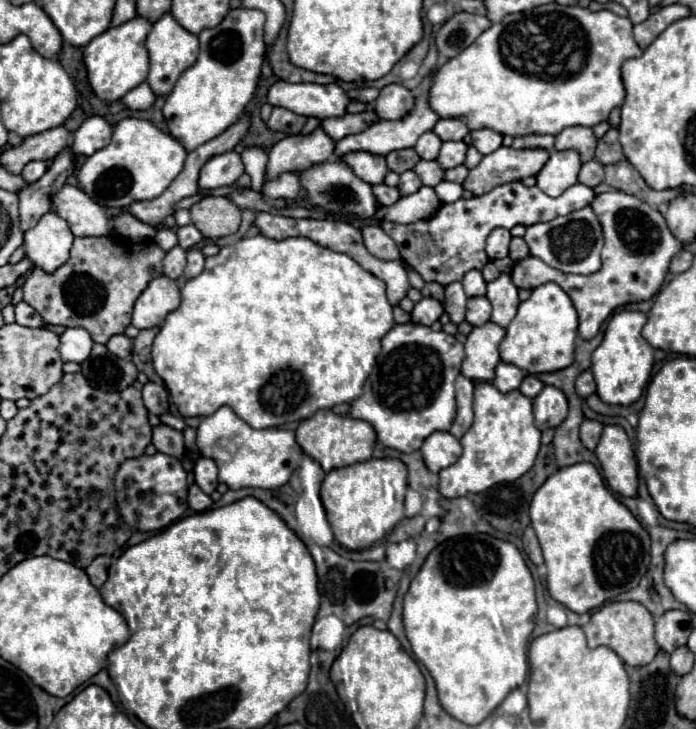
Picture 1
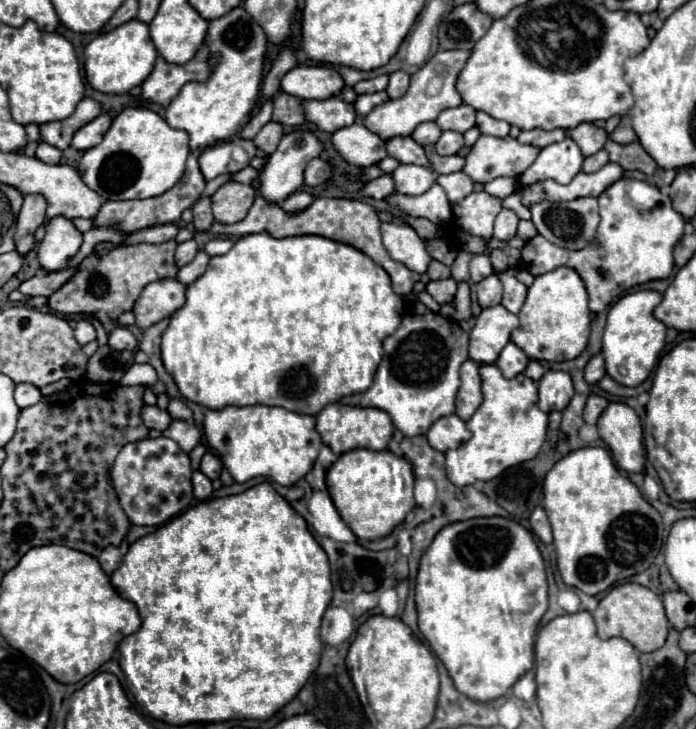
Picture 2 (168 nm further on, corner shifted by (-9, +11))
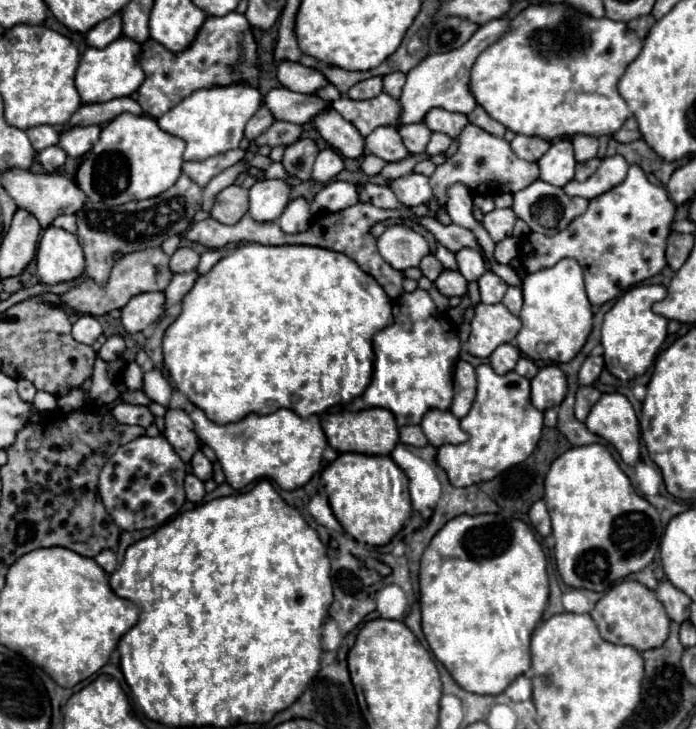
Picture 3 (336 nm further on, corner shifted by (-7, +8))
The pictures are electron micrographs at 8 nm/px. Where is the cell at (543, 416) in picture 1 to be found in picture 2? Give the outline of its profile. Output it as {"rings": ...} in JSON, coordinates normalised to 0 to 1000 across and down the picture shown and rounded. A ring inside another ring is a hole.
{"rings":[[[787,508],[773,521],[773,543],[776,543],[776,560],[779,565],[793,562],[810,562],[819,551],[819,543],[825,543],[825,529],[819,513],[807,508]]]}

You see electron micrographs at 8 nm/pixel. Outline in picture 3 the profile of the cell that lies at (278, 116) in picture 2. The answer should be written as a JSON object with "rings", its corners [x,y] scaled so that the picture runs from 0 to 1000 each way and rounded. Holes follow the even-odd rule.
{"rings":[[[376,144],[376,147],[368,152],[368,158],[356,166],[351,185],[362,193],[362,191],[365,191],[365,188],[371,188],[374,182],[379,182],[391,169],[394,169],[394,158],[385,152],[385,147],[382,147],[382,144]]]}

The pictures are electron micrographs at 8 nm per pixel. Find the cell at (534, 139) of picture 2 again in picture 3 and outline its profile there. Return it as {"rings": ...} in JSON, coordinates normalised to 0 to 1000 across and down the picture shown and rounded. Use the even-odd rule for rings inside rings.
{"rings":[[[741,185],[736,191],[736,207],[756,221],[773,221],[790,202],[790,193],[779,188],[756,188],[756,185]]]}

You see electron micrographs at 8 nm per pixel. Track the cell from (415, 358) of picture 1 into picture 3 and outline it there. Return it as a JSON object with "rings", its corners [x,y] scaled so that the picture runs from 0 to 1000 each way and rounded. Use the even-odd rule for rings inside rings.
{"rings":[[[598,396],[592,402],[580,402],[566,413],[566,446],[549,451],[537,462],[537,514],[534,525],[520,542],[520,550],[526,558],[549,558],[566,567],[569,583],[603,583],[603,575],[618,564],[618,561],[632,561],[644,564],[649,556],[649,514],[652,514],[652,501],[658,498],[658,487],[664,479],[664,471],[658,465],[658,451],[655,446],[644,438],[641,429],[632,429],[626,418],[621,416],[618,405],[609,396]]]}

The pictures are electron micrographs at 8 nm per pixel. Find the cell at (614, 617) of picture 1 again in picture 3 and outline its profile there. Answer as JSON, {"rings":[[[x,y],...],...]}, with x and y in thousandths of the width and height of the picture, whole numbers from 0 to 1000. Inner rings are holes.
{"rings":[[[891,797],[885,800],[851,835],[851,849],[856,849],[856,860],[862,866],[862,874],[874,882],[885,885],[905,885],[917,893],[931,893],[948,888],[960,877],[963,849],[951,833],[951,827],[943,822],[943,813],[931,805],[925,805],[917,797]]]}

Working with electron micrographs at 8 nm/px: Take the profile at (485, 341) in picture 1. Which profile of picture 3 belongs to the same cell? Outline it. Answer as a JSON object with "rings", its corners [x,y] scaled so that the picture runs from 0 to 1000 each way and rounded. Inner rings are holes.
{"rings":[[[687,416],[681,427],[684,429],[675,443],[678,454],[672,465],[675,487],[698,492],[701,487],[707,487],[713,476],[718,476],[718,471],[739,471],[750,443],[721,416],[713,418]]]}

